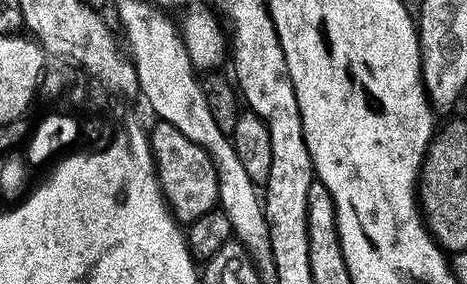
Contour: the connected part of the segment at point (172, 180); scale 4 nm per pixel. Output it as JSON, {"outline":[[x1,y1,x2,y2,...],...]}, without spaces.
{"outline":[[153,122,150,130,152,156,156,165,156,174,160,180,160,187,172,214,181,224,189,225,217,206,220,198,220,186,216,176,216,166,204,148,198,146,190,137,178,133,174,125]]}

